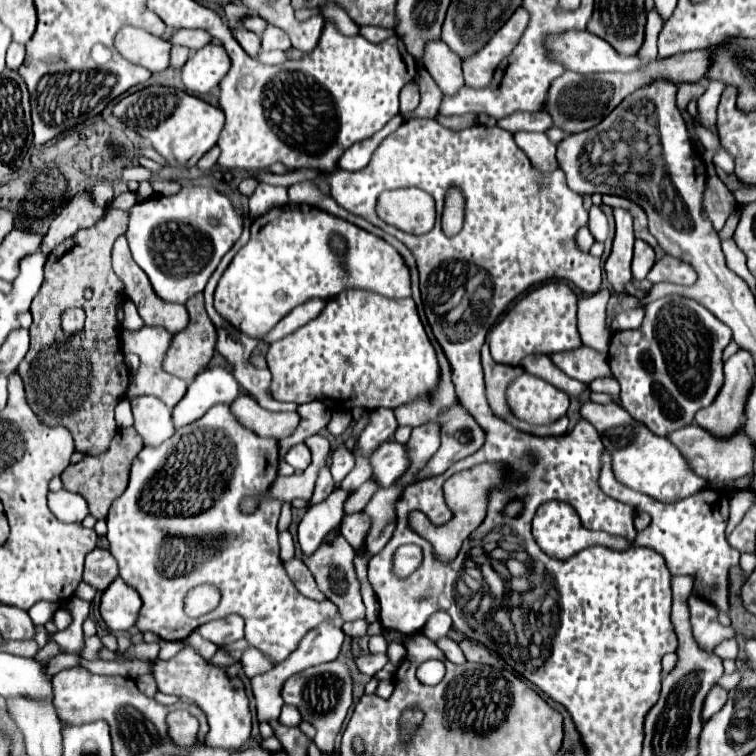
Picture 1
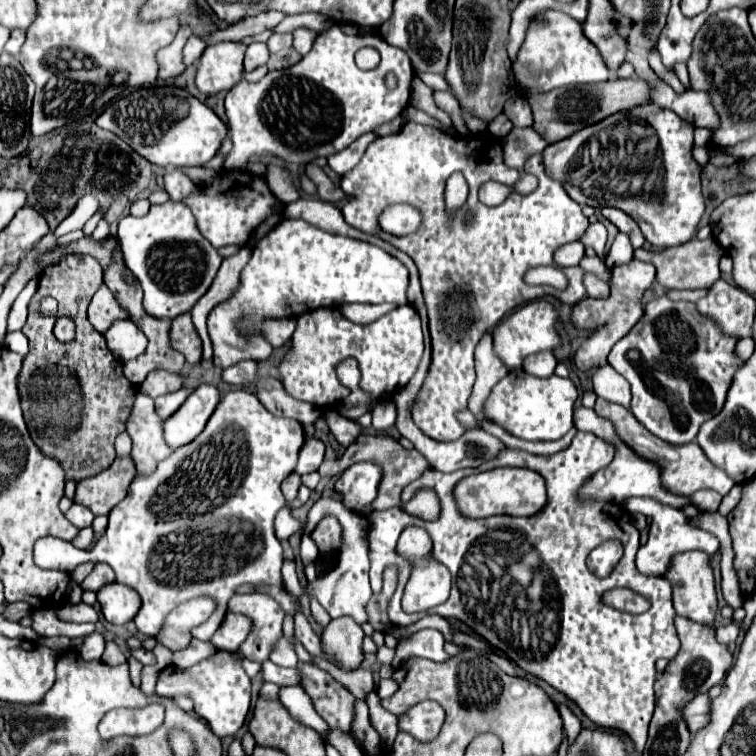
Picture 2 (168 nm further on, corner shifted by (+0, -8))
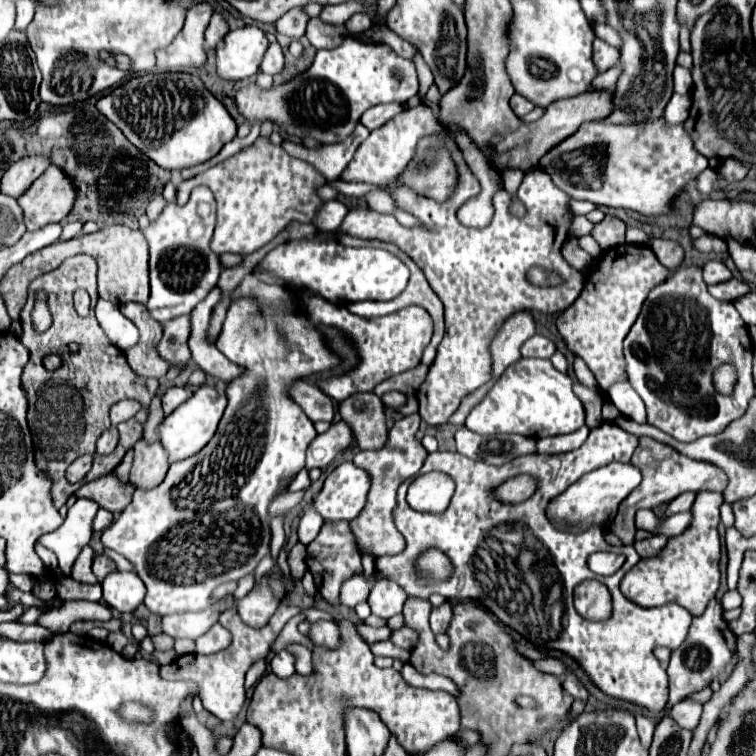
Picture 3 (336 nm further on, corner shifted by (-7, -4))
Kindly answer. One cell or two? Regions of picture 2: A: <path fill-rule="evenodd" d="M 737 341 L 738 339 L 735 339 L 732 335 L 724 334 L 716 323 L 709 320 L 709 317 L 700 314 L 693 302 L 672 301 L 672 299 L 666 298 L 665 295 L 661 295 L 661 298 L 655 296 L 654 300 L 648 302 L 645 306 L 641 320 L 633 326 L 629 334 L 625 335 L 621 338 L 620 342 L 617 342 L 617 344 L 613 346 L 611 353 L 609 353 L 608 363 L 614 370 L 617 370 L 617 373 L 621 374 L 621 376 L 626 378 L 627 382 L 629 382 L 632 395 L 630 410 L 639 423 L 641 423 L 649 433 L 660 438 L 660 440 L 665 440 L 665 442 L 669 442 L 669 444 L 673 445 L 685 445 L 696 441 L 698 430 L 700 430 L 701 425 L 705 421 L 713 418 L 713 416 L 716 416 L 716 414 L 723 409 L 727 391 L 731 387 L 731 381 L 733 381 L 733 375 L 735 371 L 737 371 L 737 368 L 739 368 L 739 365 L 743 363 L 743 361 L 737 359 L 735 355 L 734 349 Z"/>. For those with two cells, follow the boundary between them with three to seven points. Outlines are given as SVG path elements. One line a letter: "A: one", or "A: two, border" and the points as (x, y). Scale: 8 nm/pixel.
A: one

